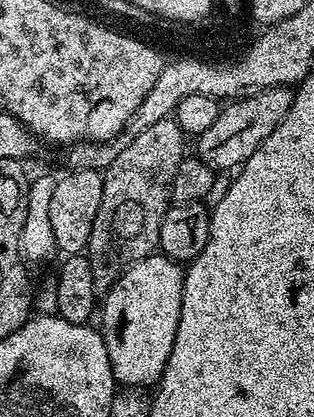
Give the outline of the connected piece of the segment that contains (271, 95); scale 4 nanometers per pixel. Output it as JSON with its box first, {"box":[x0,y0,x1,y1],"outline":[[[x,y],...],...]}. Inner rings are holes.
{"box":[195,85,294,171],"outline":[[[279,85],[273,89],[264,89],[253,97],[241,97],[225,104],[213,125],[195,138],[195,156],[204,161],[214,171],[232,169],[244,164],[260,149],[260,145],[282,123],[286,111],[290,111],[294,93],[289,86]]]}

